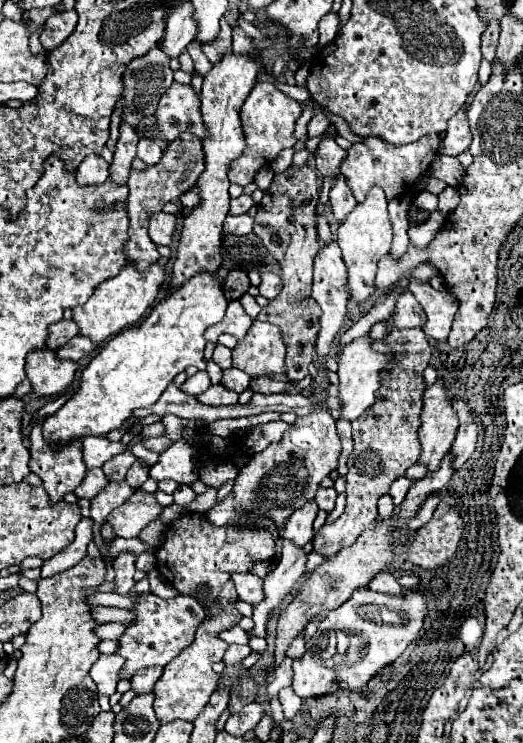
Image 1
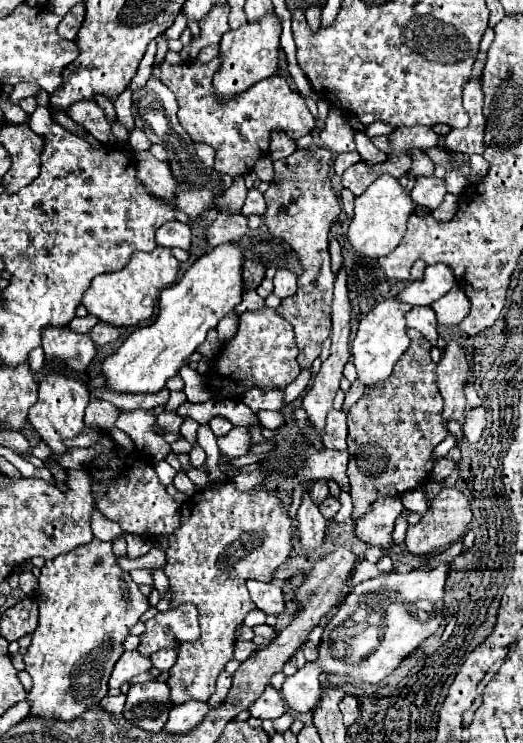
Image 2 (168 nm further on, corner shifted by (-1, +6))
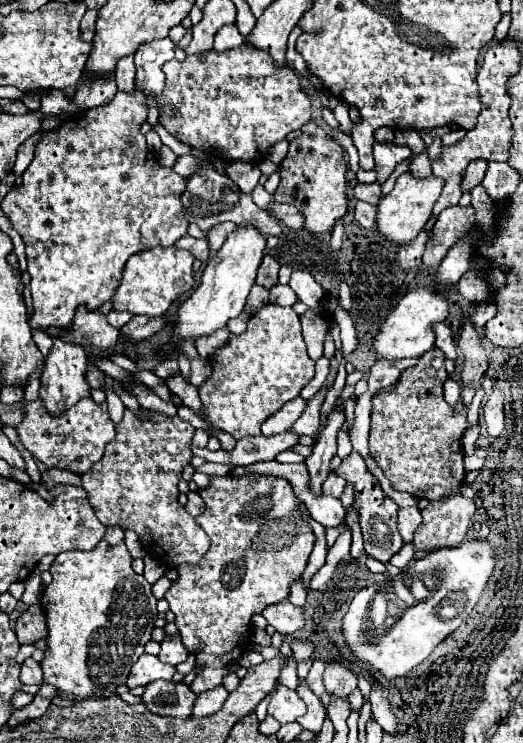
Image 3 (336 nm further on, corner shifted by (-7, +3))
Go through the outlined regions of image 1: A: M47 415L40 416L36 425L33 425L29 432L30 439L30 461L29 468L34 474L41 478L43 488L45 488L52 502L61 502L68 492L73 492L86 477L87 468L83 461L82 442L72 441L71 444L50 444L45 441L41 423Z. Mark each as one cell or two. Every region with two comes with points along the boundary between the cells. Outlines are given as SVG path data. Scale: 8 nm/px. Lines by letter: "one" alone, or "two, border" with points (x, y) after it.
A: one

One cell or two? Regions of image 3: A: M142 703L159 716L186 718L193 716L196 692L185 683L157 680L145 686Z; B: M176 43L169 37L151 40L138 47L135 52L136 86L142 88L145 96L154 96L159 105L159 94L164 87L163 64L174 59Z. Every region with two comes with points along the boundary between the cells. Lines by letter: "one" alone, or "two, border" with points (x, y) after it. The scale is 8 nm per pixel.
A: one
B: one

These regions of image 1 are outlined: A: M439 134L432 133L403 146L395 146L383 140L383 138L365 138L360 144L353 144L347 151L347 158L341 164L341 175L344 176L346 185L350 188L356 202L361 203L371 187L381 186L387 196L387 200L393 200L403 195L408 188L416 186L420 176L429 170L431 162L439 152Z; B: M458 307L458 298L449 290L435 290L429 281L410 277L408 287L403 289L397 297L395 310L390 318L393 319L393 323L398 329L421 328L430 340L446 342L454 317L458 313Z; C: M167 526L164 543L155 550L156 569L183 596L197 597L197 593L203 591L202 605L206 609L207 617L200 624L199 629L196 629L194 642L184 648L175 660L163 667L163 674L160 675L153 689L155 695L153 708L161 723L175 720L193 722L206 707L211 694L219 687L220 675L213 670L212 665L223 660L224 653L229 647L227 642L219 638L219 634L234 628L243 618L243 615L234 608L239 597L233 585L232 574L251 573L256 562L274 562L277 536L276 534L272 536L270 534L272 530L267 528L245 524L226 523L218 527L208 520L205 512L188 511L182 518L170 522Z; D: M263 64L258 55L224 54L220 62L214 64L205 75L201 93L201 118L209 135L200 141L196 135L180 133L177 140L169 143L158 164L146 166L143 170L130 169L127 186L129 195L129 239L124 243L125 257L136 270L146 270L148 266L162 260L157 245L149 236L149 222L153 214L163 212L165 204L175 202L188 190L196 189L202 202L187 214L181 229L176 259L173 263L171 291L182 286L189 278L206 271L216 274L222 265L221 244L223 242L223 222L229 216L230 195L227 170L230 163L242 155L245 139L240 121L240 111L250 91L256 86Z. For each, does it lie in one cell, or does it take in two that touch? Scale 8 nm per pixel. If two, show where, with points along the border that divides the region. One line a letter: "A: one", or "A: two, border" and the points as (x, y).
A: one
B: two, border (406, 289), (424, 311), (426, 320), (422, 326), (423, 328)
C: one
D: two, border (203, 141), (202, 148), (205, 167), (197, 178), (195, 188)

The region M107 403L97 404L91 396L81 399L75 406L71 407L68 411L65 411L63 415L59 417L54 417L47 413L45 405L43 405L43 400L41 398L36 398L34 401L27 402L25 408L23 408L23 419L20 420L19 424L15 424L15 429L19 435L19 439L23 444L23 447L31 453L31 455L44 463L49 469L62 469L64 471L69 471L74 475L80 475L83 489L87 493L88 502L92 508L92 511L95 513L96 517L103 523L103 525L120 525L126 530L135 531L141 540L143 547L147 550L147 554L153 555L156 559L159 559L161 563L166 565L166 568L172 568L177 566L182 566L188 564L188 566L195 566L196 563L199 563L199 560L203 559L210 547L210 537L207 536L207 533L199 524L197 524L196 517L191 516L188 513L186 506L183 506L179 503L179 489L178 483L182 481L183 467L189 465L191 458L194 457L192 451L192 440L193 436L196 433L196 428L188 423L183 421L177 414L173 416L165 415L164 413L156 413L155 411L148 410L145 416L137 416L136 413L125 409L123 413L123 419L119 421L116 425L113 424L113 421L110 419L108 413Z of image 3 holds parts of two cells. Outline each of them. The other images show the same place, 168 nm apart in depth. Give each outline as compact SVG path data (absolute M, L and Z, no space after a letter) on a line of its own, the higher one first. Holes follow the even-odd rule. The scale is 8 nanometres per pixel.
M91 396L81 399L75 406L65 411L63 415L54 417L47 413L43 400L36 398L34 401L27 402L23 408L23 419L19 424L15 424L15 429L19 435L19 439L23 447L31 453L31 455L44 463L49 469L62 469L69 471L74 475L84 475L87 471L91 470L91 466L97 463L103 457L107 444L115 437L115 424L110 419L108 413L107 403L97 404Z
M125 409L123 419L115 425L115 432L116 435L107 444L101 460L81 476L92 511L103 525L120 525L126 530L135 531L147 554L159 559L166 568L184 564L195 566L209 551L210 537L197 524L196 517L188 513L186 506L179 503L178 483L182 481L183 467L189 465L194 457L192 440L196 428L180 419L177 414L169 416L148 410L145 416L139 417L133 411Z

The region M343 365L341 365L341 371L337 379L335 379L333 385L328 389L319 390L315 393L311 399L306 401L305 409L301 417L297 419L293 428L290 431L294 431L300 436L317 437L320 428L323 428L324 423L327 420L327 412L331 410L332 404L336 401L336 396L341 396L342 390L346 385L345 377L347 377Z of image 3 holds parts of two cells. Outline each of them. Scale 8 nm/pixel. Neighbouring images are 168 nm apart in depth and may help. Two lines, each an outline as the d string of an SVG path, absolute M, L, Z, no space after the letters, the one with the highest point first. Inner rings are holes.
M341 365L341 371L339 371L339 375L337 379L335 379L333 385L326 389L326 399L323 402L323 406L321 408L321 417L320 417L320 428L323 428L324 423L327 420L327 412L331 410L332 404L336 401L336 396L341 396L342 390L346 385L345 377L347 377L347 373L345 373L345 369L343 369L343 365Z
M322 389L306 401L303 414L293 424L293 428L290 431L294 431L294 433L300 436L317 437L318 431L320 431L321 408L325 399L326 389Z

